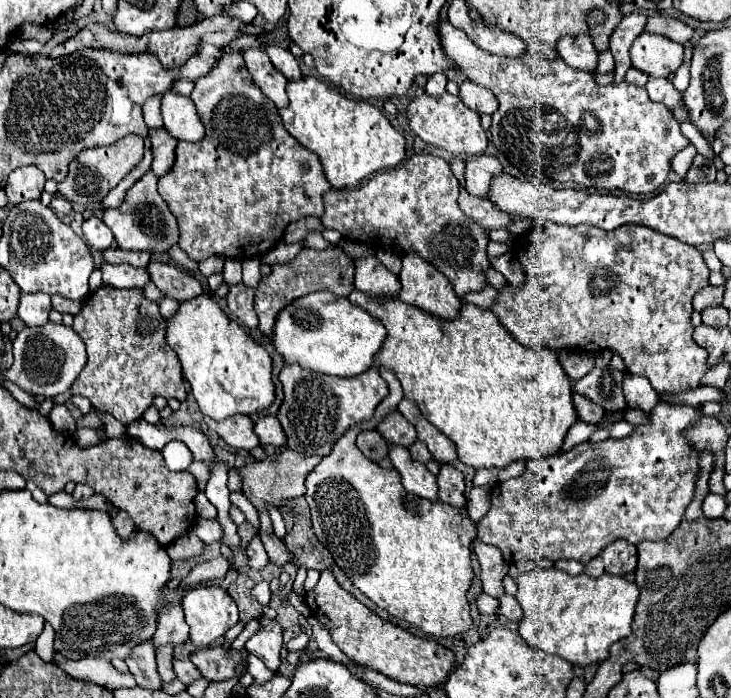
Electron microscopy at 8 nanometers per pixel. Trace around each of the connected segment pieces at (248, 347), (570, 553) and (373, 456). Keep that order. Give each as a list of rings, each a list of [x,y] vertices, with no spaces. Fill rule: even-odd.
[[[202,293],[180,303],[178,311],[166,319],[166,343],[182,363],[184,379],[192,387],[192,395],[200,411],[216,421],[230,415],[250,415],[266,409],[274,401],[272,359],[236,321],[218,307],[218,303]]]
[[[660,401],[648,413],[648,423],[636,425],[632,435],[624,439],[606,439],[598,445],[586,443],[560,455],[528,459],[520,477],[508,479],[490,491],[490,495],[494,495],[492,509],[478,523],[478,539],[498,547],[506,563],[512,565],[520,559],[576,559],[588,563],[606,545],[618,539],[626,539],[636,545],[646,539],[658,541],[668,537],[680,525],[684,509],[696,491],[696,479],[700,475],[700,453],[686,439],[686,431],[700,419],[700,407]]]
[[[376,429],[362,431],[356,439],[356,445],[370,461],[382,461],[388,457],[388,441]]]

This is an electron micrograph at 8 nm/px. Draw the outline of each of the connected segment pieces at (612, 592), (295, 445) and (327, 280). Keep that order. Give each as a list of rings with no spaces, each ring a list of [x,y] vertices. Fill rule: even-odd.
[[[532,569],[516,575],[516,599],[522,605],[522,619],[518,621],[520,637],[536,649],[558,655],[572,665],[592,665],[608,659],[610,645],[630,637],[634,607],[638,601],[638,587],[624,577],[614,575],[568,575],[558,569]]]
[[[284,365],[284,369],[280,371],[280,383],[284,389],[284,401],[276,417],[282,423],[282,429],[288,441],[284,447],[260,445],[266,451],[266,455],[272,459],[278,459],[280,453],[286,449],[306,453],[306,455],[326,457],[332,451],[334,443],[350,427],[362,421],[370,421],[370,417],[374,415],[374,409],[388,395],[388,385],[380,377],[376,367],[370,367],[362,375],[342,379],[342,377],[300,369],[300,365]]]
[[[328,247],[324,251],[302,249],[298,257],[292,259],[290,263],[274,265],[272,273],[268,277],[262,277],[262,281],[256,287],[254,307],[260,319],[260,331],[264,335],[272,335],[272,327],[278,311],[286,307],[290,301],[314,291],[330,291],[338,297],[348,297],[354,291],[354,265],[352,259],[346,257],[342,249],[338,247]]]

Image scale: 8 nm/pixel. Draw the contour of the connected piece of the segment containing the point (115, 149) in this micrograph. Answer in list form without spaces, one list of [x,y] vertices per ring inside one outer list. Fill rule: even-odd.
[[[128,135],[126,139],[120,139],[118,143],[108,145],[108,147],[82,149],[82,153],[78,153],[74,161],[70,161],[66,179],[58,183],[58,193],[66,195],[68,201],[74,201],[80,205],[100,203],[102,197],[110,189],[114,189],[120,183],[120,179],[130,173],[134,165],[138,165],[138,161],[142,159],[142,151],[144,151],[144,141],[138,135]]]

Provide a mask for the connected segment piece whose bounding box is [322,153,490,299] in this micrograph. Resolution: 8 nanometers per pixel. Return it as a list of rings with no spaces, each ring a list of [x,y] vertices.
[[[416,153],[398,167],[376,173],[370,181],[366,181],[358,189],[328,191],[324,197],[326,213],[322,217],[322,223],[326,229],[336,229],[346,239],[358,241],[362,245],[396,247],[400,251],[414,249],[420,257],[424,257],[428,263],[432,263],[438,271],[442,271],[450,279],[456,295],[462,299],[466,293],[482,291],[488,285],[486,273],[490,269],[490,261],[486,257],[486,245],[490,239],[480,225],[476,225],[458,209],[458,195],[460,185],[450,171],[450,163],[436,155]]]

